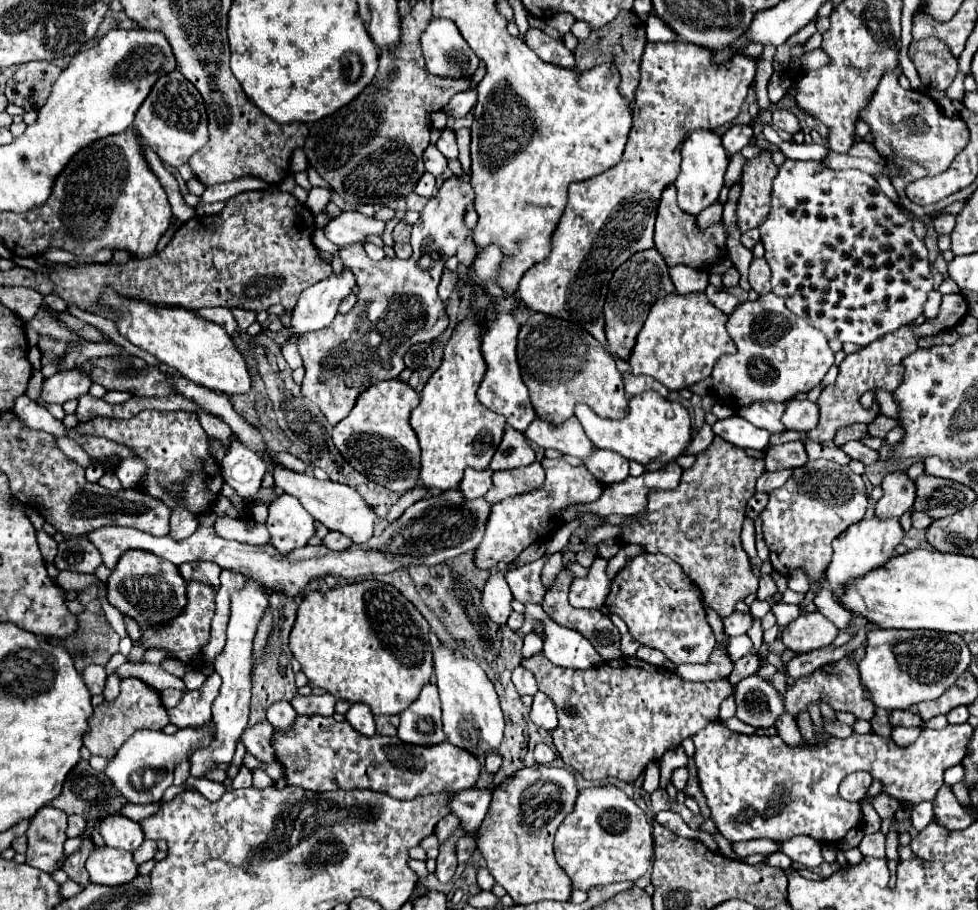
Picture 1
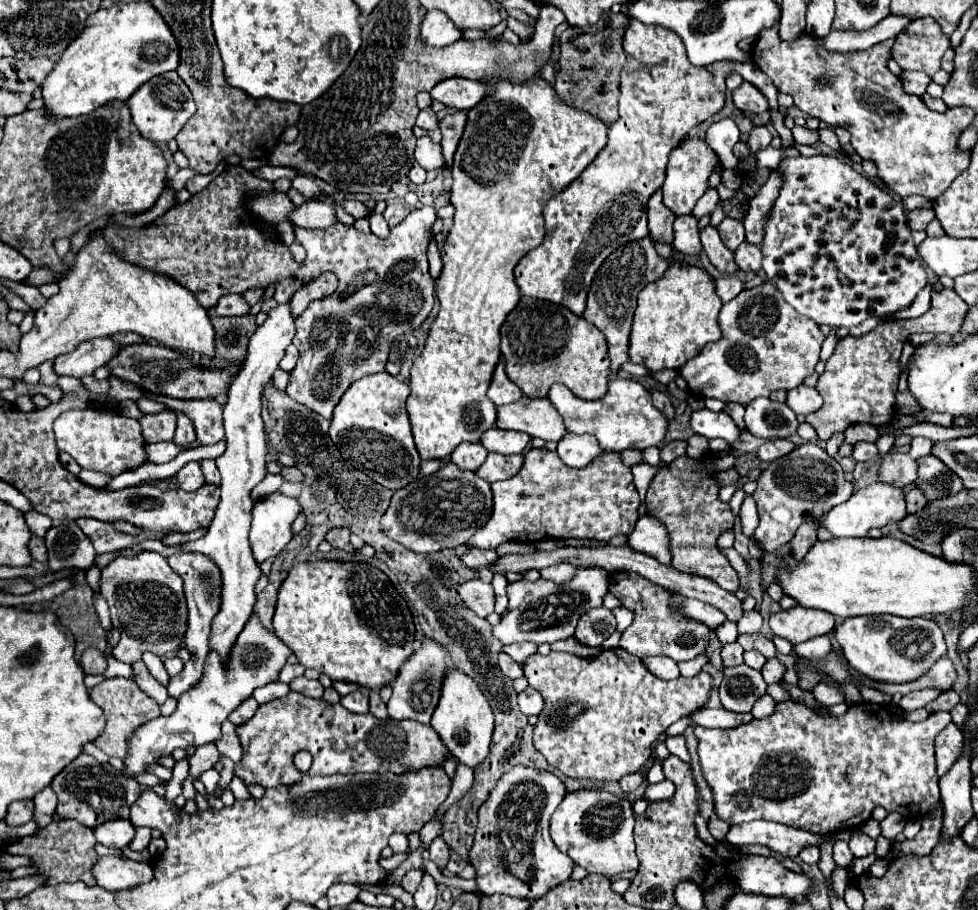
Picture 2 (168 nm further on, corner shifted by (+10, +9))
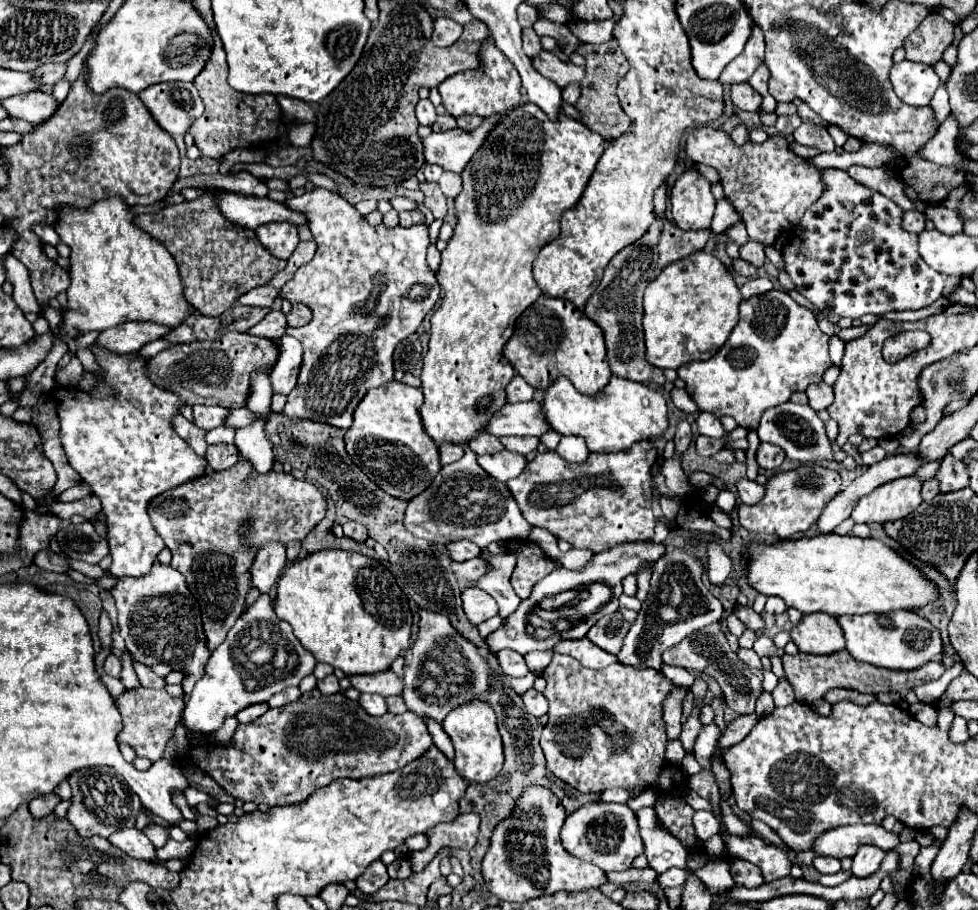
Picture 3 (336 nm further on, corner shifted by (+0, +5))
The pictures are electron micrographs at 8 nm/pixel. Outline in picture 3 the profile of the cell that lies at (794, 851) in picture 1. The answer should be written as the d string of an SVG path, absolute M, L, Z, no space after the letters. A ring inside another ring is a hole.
M816 856L814 868L820 874L836 874L836 872L840 872L840 860L838 858L830 858L830 856Z

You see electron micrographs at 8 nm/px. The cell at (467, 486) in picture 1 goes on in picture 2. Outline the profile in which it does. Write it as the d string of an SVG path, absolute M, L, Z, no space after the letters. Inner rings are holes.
M460 444L460 446L452 452L450 462L456 464L460 470L476 472L476 470L480 468L480 464L484 464L486 454L488 454L488 452L484 452L484 446L482 446L482 444Z

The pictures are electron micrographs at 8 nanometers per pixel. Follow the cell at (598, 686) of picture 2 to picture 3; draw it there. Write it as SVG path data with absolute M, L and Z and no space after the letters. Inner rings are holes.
M554 654L552 656L552 662L548 664L548 668L544 670L544 680L548 682L546 684L546 690L544 690L544 696L548 698L550 702L550 710L548 710L548 724L544 726L542 730L542 750L544 750L544 756L546 756L546 768L556 776L560 778L562 782L570 784L572 788L580 790L580 792L602 792L606 788L624 788L630 792L630 798L636 798L640 796L644 790L656 790L660 796L682 796L685 788L676 787L676 784L682 784L682 778L684 778L684 772L680 770L680 766L672 766L666 762L664 758L664 752L666 752L666 724L662 720L662 702L666 698L666 694L674 688L674 684L662 674L662 672L654 672L652 668L644 670L644 672L634 672L634 668L626 668L624 664L610 664L606 670L590 670L586 666L582 666L578 660L574 660L572 656L564 656L564 654Z

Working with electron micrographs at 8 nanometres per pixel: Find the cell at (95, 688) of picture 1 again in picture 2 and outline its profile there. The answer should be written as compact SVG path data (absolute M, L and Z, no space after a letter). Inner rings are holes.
M88 648L88 650L84 650L84 654L80 658L80 664L82 664L84 674L102 674L106 670L104 652L100 652L96 648Z

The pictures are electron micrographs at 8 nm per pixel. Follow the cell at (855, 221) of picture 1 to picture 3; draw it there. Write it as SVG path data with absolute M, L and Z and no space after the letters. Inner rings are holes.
M828 168L822 172L822 180L826 180L822 200L814 202L798 224L796 232L802 234L802 240L794 238L782 252L786 272L796 284L796 290L820 310L850 318L898 310L920 310L936 302L942 296L944 280L918 256L918 236L902 230L902 208L886 196L858 184L844 170Z

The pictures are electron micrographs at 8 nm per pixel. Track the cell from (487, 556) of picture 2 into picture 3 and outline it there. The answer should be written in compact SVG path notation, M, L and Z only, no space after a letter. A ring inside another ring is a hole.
M456 540L456 542L450 542L446 544L446 550L448 550L448 556L454 560L454 562L464 562L464 560L470 560L470 558L476 558L480 548L470 542L470 540Z

